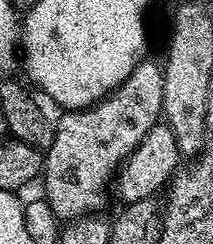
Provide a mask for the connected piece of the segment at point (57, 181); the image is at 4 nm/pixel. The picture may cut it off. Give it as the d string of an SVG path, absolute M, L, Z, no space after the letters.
M146 57L116 91L92 107L66 110L62 114L65 116L55 123L53 140L43 155L43 198L51 205L58 220L68 221L104 212L105 186L108 183L110 186L121 162L162 118L164 80L162 64Z

